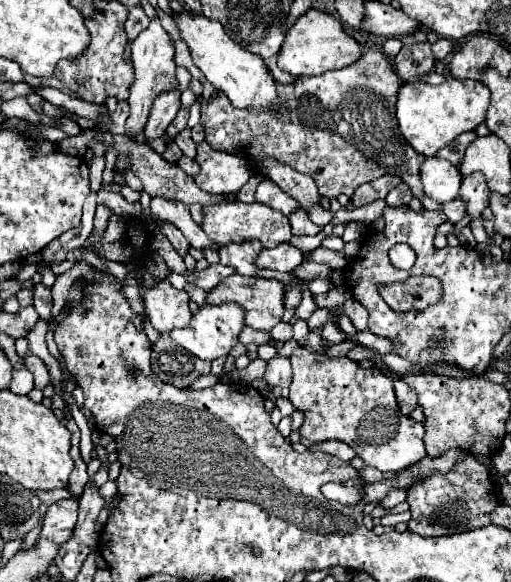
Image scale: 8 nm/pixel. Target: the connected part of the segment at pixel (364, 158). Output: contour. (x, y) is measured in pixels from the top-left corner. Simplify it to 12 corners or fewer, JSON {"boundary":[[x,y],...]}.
{"boundary":[[369,50],[277,84],[283,114],[201,100],[215,150],[275,158],[351,196],[387,172],[425,194],[395,120],[401,80]]}

